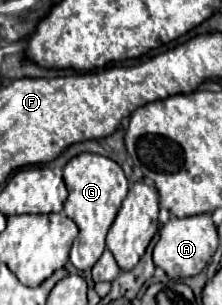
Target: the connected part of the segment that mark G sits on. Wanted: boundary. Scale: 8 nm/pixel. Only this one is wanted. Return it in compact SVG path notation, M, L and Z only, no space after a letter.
M81 153L81 155L73 157L63 167L63 181L69 189L69 197L65 201L63 211L79 227L79 235L73 241L69 257L71 257L71 263L79 271L85 271L97 263L97 259L101 257L101 253L105 249L107 231L113 225L117 211L121 207L121 201L127 195L129 181L127 181L123 169L113 159L97 155L97 153Z

